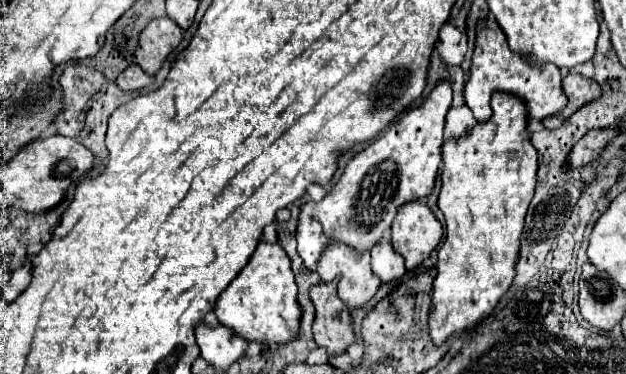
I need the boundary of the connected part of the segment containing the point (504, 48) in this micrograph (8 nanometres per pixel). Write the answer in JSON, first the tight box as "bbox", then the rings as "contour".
{"bbox":[463,17,567,121],"contour":[[[487,17],[479,21],[479,33],[475,27],[475,49],[473,49],[473,61],[471,71],[463,87],[463,97],[469,109],[473,111],[477,121],[487,121],[491,117],[491,95],[493,91],[507,91],[515,93],[525,99],[529,107],[529,119],[543,119],[547,115],[555,115],[557,111],[567,105],[567,97],[561,89],[561,73],[555,65],[531,65],[529,61],[523,61],[519,53],[511,51],[507,45],[505,33],[499,29],[499,25]]]}

